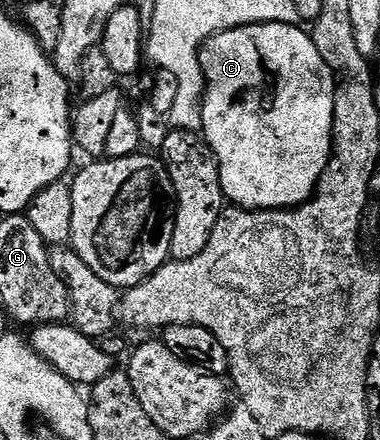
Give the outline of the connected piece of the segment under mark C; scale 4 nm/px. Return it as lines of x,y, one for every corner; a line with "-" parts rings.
253,23
247,27
237,27
231,31
221,31
202,45
198,61
202,65
202,76
206,79
206,94
202,100
201,134
210,145
211,152
218,161
222,192
235,207
249,207
256,211
277,211
291,207
301,207
310,200
326,166
330,152
334,150
334,88
336,80
328,69
320,49
316,49
314,36
309,30
301,31
301,26
293,23

